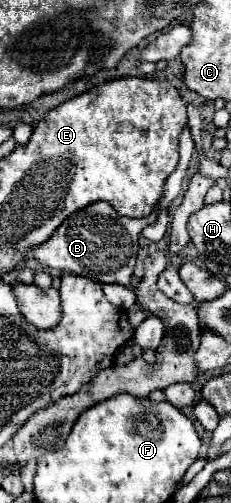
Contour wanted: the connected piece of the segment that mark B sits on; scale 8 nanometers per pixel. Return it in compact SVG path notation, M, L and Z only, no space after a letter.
M185 128L185 132L179 138L179 164L175 168L175 172L169 176L169 180L165 182L165 192L161 196L161 200L157 202L157 208L153 208L153 212L145 218L125 218L119 216L107 202L93 202L89 204L85 210L79 210L75 214L71 214L67 220L63 220L63 224L55 230L55 234L41 246L35 246L31 250L31 256L35 260L39 260L43 266L49 266L53 270L63 270L63 272L73 272L73 274L83 274L89 278L95 278L101 284L113 282L113 284L121 284L121 286L131 286L133 280L133 268L137 262L137 250L139 250L139 234L141 230L157 220L157 214L161 210L167 210L167 206L181 194L183 190L183 178L187 174L191 156L193 156L193 138L189 134L189 130Z

